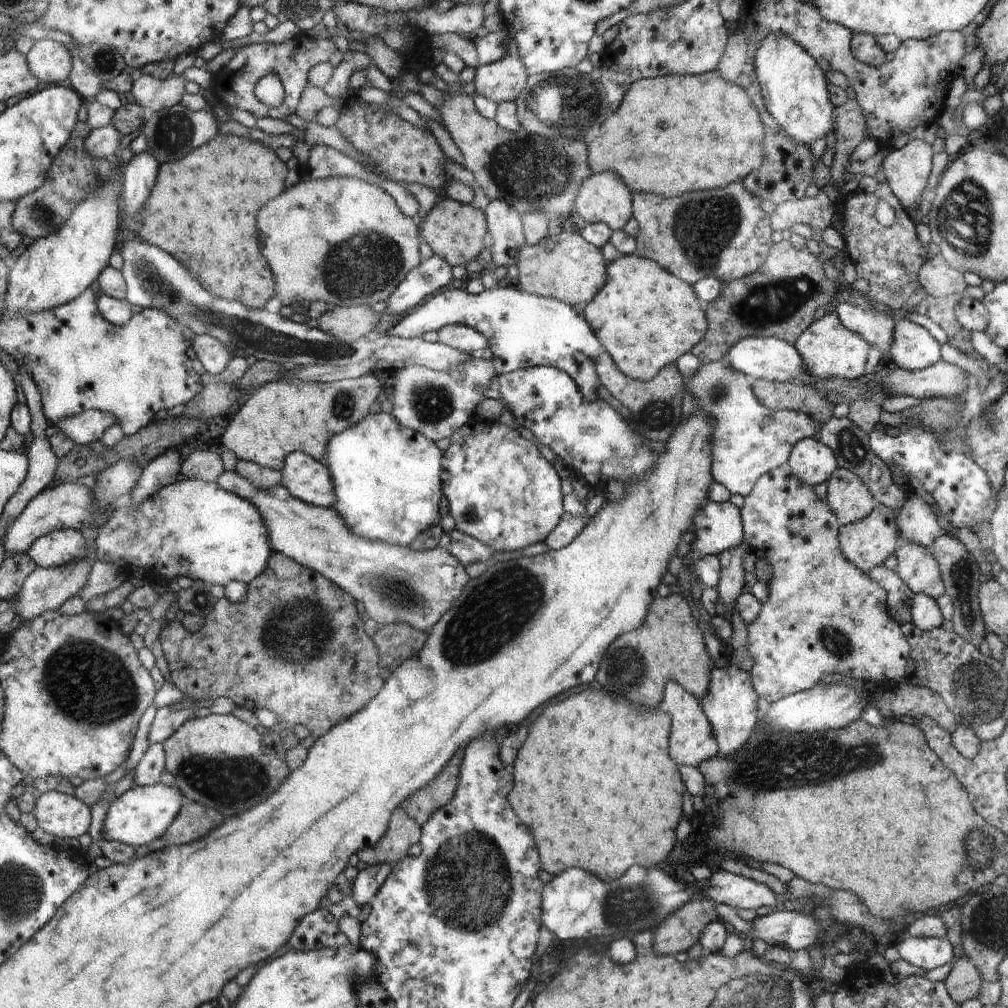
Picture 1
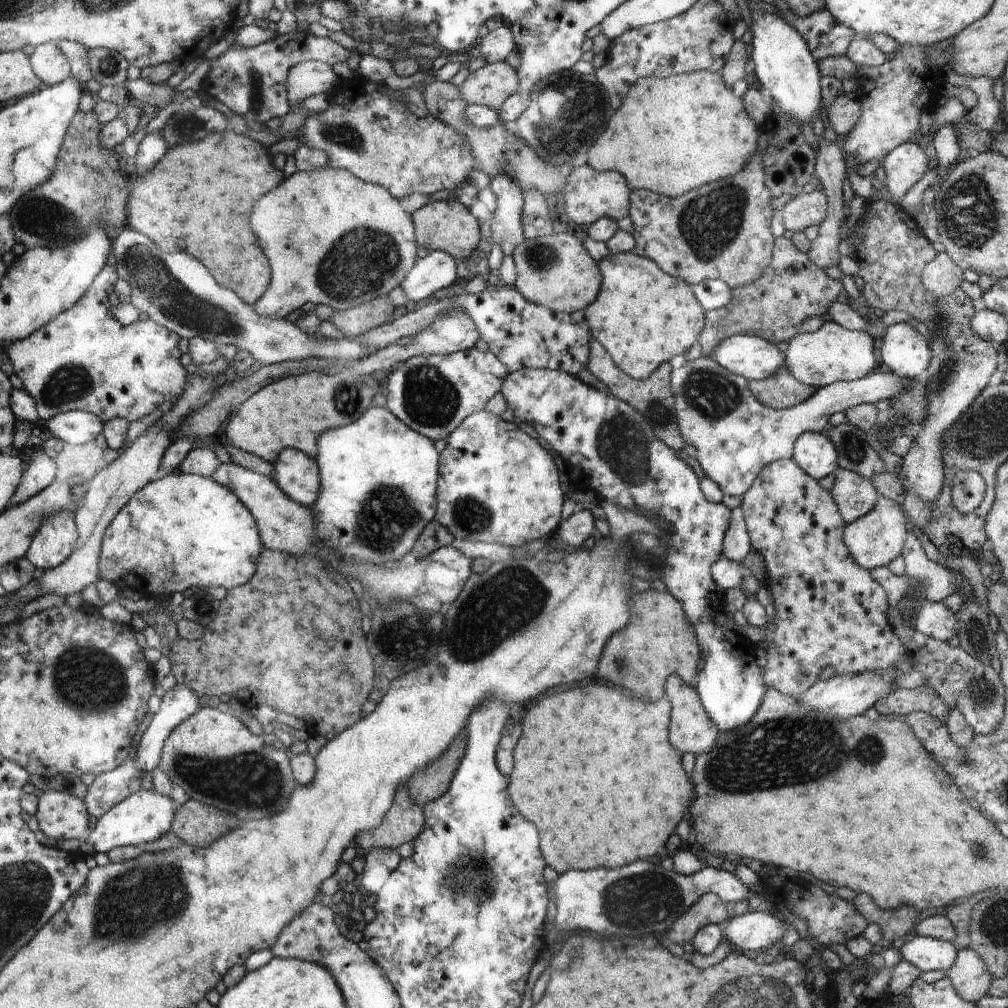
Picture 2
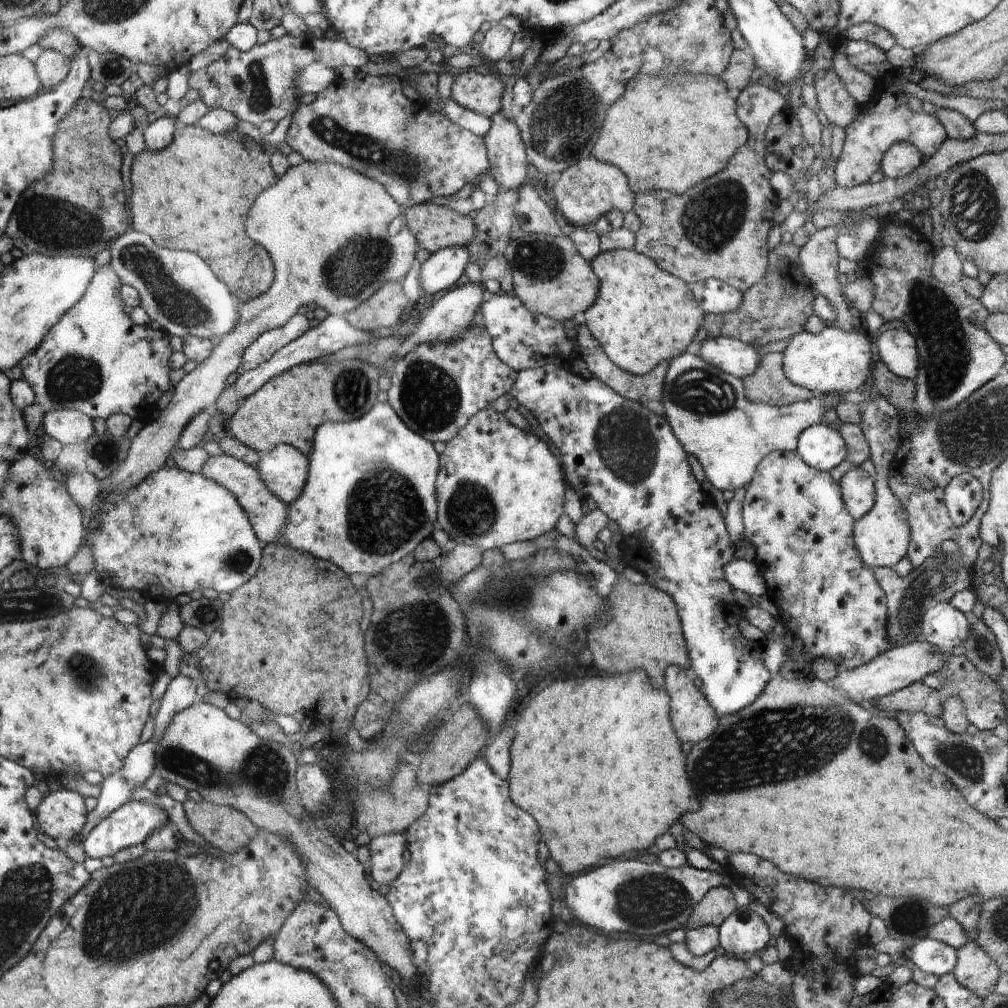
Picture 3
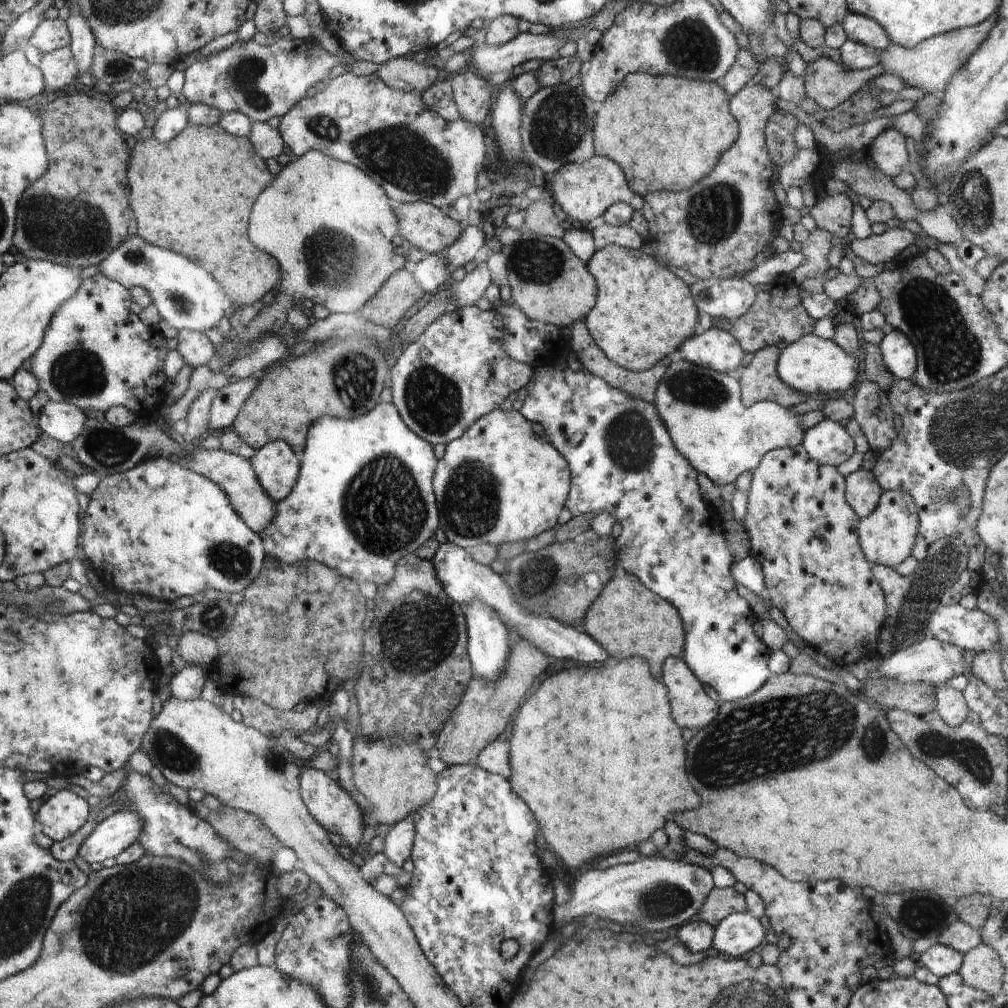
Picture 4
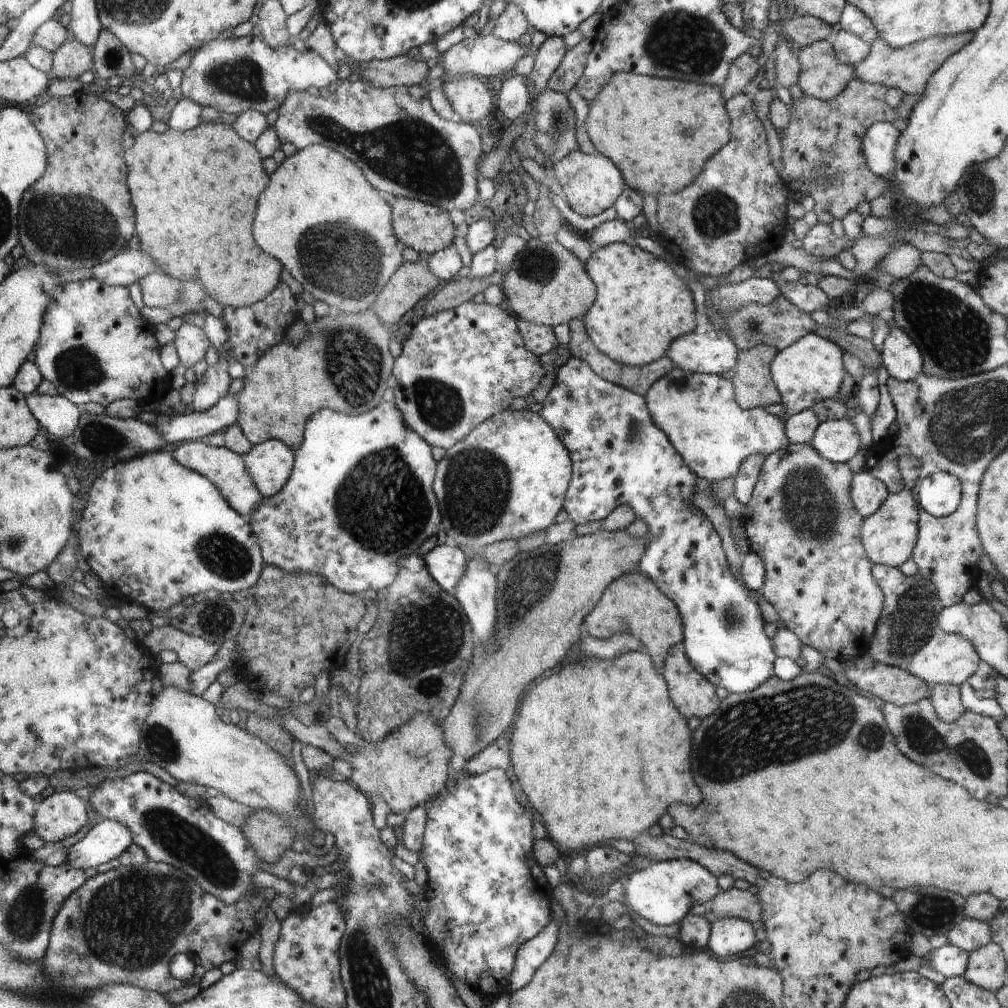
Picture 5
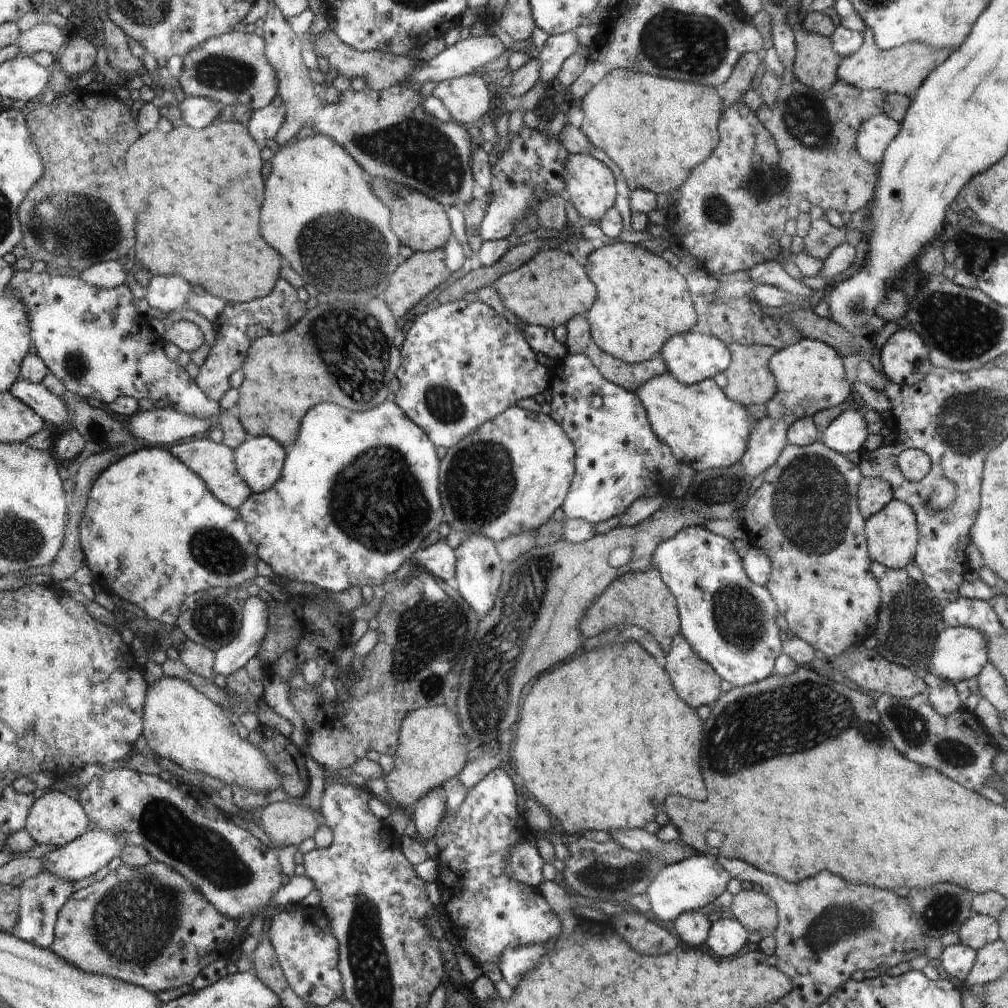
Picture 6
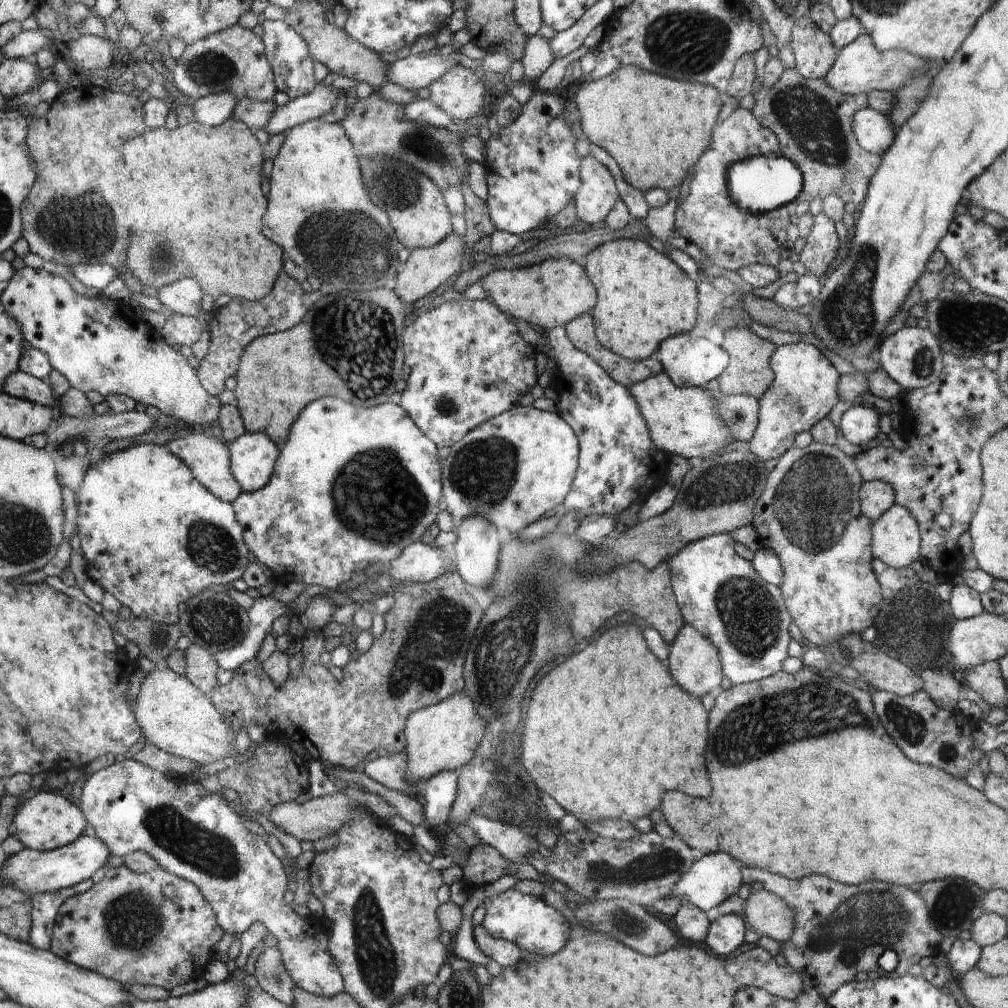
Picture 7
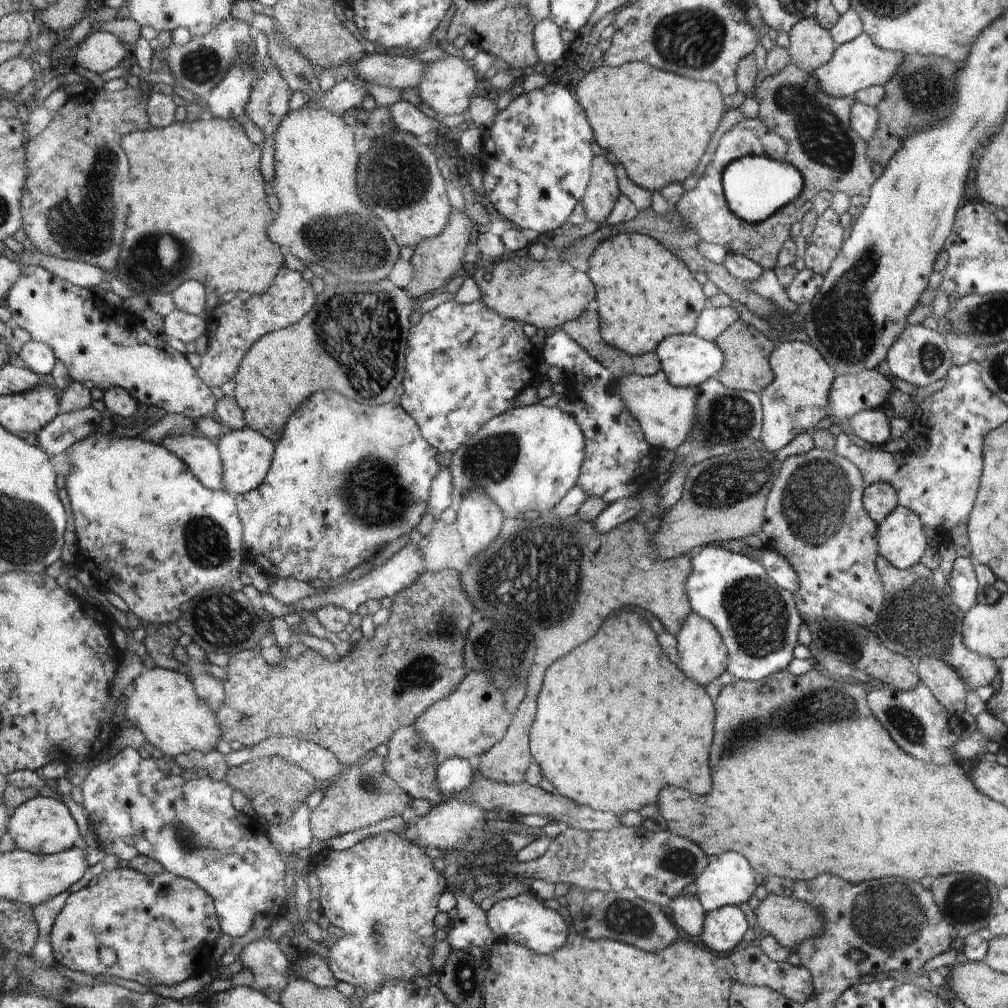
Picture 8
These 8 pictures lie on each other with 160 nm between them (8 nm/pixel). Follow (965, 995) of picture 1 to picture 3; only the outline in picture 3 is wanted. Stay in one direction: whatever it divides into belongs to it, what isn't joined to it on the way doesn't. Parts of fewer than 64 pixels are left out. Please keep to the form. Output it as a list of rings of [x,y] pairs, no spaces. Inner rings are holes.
[[[969,940],[957,950],[957,963],[952,973],[964,988],[984,998],[995,992],[995,986],[1001,972],[990,955],[976,941]]]

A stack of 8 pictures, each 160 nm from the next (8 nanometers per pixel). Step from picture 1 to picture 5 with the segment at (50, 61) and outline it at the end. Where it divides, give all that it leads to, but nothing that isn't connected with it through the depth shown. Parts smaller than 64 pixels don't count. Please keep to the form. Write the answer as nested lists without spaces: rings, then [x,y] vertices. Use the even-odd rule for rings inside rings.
[[[79,40],[66,41],[54,54],[52,75],[58,79],[78,79],[92,68],[92,54]]]

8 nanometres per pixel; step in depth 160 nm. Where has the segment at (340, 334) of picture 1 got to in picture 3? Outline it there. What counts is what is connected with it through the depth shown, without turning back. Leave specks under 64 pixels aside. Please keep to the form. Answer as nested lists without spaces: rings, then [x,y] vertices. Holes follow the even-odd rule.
[[[400,281],[387,283],[344,318],[354,328],[363,331],[373,331],[380,326],[392,328],[400,320],[404,308],[408,306],[408,299]]]

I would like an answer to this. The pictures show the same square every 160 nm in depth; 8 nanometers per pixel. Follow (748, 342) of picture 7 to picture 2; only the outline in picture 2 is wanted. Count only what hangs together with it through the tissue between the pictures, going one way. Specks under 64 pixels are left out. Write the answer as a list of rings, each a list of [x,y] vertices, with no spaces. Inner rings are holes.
[[[787,367],[766,380],[750,382],[750,390],[770,409],[794,408],[806,403],[818,391],[814,386],[799,381]]]

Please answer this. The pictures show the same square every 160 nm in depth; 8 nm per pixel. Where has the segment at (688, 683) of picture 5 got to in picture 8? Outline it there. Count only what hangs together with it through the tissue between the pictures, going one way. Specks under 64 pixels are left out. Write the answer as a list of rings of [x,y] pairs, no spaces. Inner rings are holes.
[[[694,611],[687,616],[682,632],[678,636],[678,654],[682,658],[680,668],[688,672],[688,678],[704,686],[710,684],[714,678],[718,678],[726,670],[726,664],[730,664],[730,653],[727,651],[727,645],[724,644],[722,633],[712,621],[697,615]]]

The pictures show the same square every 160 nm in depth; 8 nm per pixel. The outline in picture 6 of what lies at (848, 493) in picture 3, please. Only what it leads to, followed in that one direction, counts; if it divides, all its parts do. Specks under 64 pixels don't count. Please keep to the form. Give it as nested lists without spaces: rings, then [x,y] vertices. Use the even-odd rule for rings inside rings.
[[[865,477],[864,484],[860,484],[860,512],[864,516],[877,515],[890,503],[892,488],[888,482],[877,477]]]

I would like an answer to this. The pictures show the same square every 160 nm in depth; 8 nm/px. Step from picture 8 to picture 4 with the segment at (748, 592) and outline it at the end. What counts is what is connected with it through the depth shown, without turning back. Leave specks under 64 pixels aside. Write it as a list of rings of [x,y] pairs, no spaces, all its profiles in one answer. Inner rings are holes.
[[[544,365],[537,368],[534,379],[528,383],[530,394],[524,402],[521,410],[519,410],[531,422],[538,422],[544,428],[544,434],[548,440],[552,441],[556,450],[563,455],[571,470],[571,484],[569,495],[566,499],[566,508],[570,510],[573,517],[584,514],[584,512],[594,512],[594,514],[609,512],[615,519],[620,522],[624,533],[624,552],[620,552],[617,558],[620,558],[620,566],[626,570],[625,572],[632,576],[638,577],[653,593],[660,595],[667,601],[671,601],[682,617],[683,627],[686,629],[686,648],[682,654],[687,665],[692,669],[697,677],[704,684],[712,686],[722,702],[734,702],[740,698],[747,697],[753,692],[759,690],[768,678],[772,675],[769,667],[771,651],[763,643],[761,638],[754,634],[754,620],[750,618],[750,608],[748,602],[738,594],[736,590],[736,582],[731,575],[732,566],[735,564],[734,553],[727,544],[726,534],[720,522],[716,522],[718,518],[712,518],[708,512],[708,506],[702,502],[702,494],[697,481],[697,472],[695,468],[690,466],[690,461],[675,447],[674,441],[671,439],[670,432],[662,420],[659,412],[654,404],[648,401],[632,397],[629,393],[621,389],[614,388],[609,385],[603,377],[596,376],[586,369],[572,371],[572,369],[556,370],[554,366]]]

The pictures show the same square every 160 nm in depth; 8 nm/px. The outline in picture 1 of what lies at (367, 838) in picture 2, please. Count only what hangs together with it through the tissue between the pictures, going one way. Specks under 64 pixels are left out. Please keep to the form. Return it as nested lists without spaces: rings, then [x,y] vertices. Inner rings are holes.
[[[400,808],[396,816],[392,816],[392,826],[388,832],[372,848],[364,848],[364,852],[356,852],[356,856],[366,862],[364,865],[380,863],[395,864],[404,859],[408,848],[420,840],[420,826],[414,817]]]

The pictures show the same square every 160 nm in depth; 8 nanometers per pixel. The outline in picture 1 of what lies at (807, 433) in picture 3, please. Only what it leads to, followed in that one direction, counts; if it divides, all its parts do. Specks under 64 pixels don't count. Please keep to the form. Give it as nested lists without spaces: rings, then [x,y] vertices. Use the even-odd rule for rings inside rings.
[[[817,437],[797,443],[787,464],[792,474],[812,487],[828,481],[838,470],[836,456]]]

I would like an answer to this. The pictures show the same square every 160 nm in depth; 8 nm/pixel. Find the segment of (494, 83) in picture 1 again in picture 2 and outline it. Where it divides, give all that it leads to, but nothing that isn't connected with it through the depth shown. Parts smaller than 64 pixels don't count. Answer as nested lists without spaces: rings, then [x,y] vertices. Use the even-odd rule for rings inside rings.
[[[486,63],[480,70],[470,72],[459,86],[467,105],[481,105],[500,111],[507,99],[519,91],[519,73],[508,63]]]

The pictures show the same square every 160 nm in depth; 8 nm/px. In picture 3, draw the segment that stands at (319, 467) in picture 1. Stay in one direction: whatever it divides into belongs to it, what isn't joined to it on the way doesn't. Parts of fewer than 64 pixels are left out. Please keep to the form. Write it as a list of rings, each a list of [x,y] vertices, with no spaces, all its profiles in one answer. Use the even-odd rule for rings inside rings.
[[[284,442],[262,454],[256,468],[270,491],[288,505],[302,494],[310,462],[299,449]]]

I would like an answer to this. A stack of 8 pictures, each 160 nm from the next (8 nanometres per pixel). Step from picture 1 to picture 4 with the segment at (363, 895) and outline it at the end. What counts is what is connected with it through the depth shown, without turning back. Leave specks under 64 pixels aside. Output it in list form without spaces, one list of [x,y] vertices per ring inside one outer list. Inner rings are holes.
[[[410,817],[396,823],[384,838],[384,854],[394,864],[402,867],[411,858],[415,842],[415,821]]]

